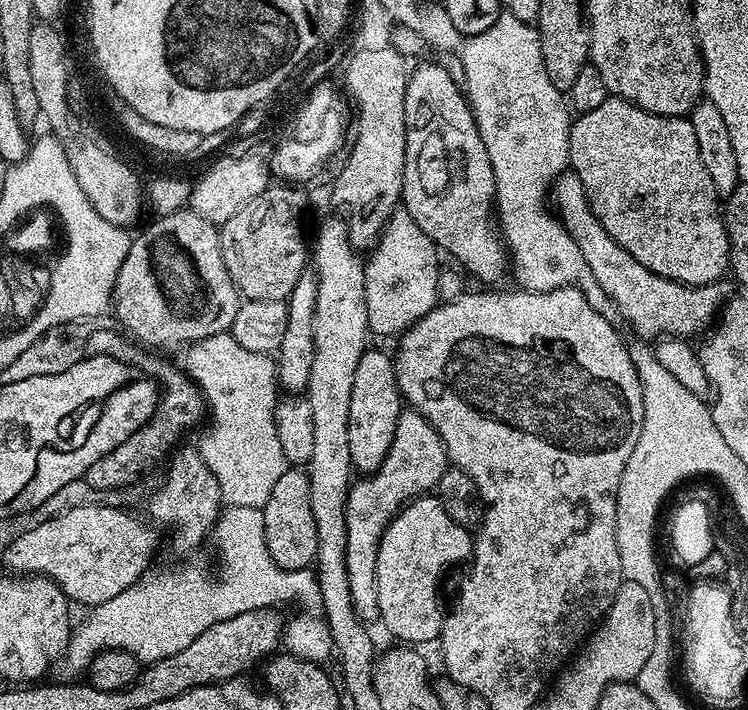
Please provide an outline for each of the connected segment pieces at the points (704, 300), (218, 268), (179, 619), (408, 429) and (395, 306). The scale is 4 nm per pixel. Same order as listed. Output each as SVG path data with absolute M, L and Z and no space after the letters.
M566 170L554 181L550 189L550 200L554 205L555 215L560 217L560 224L570 234L570 238L574 238L582 258L586 258L590 272L594 274L594 278L606 295L612 297L618 316L620 312L621 318L640 335L637 337L641 341L652 342L663 337L693 338L692 336L696 335L699 337L713 327L714 321L730 299L727 283L679 284L670 278L654 274L654 270L646 270L646 266L642 266L642 262L638 262L634 254L626 254L626 250L622 250L622 246L618 246L618 242L614 242L610 234L606 234L602 222L598 222L598 218L592 212L590 198L586 198L586 186L582 186L582 178L578 178L576 172Z
M191 210L153 221L132 241L116 275L111 307L127 335L168 354L171 348L183 349L202 338L229 331L242 297L222 258L217 225Z
M228 506L221 511L216 520L216 527L210 533L211 543L216 543L216 556L220 559L220 569L216 576L211 576L200 564L180 564L177 568L164 568L161 572L149 571L141 576L140 581L131 584L122 594L114 594L110 602L102 602L91 609L92 612L84 621L75 625L68 648L62 657L62 668L69 672L69 677L76 678L87 673L93 658L107 648L126 650L134 654L141 665L147 666L162 658L170 658L170 654L178 654L178 650L186 650L198 634L210 630L214 622L222 622L226 618L234 618L238 614L246 614L259 608L276 608L280 604L297 604L300 609L287 621L282 644L291 655L323 665L324 660L333 659L334 645L328 629L328 621L324 619L324 609L320 602L320 588L316 584L316 573L312 568L302 570L282 570L270 558L270 550L266 550L266 526L264 525L263 508L254 506Z
M415 410L401 411L400 417L396 419L394 430L394 442L390 442L390 450L386 450L386 458L382 466L378 466L376 472L361 475L348 489L346 498L346 568L350 578L350 592L352 604L361 620L365 622L376 622L380 619L378 610L378 546L382 534L390 526L390 522L400 512L404 505L418 496L427 496L439 485L442 474L450 467L448 451L434 426L424 415Z
M403 210L392 213L392 217L386 222L384 231L380 233L380 241L371 249L367 257L364 270L366 282L366 298L368 299L368 327L373 333L380 336L399 337L412 325L417 324L431 308L436 307L440 296L440 256L441 253L436 243L426 234L410 214Z

